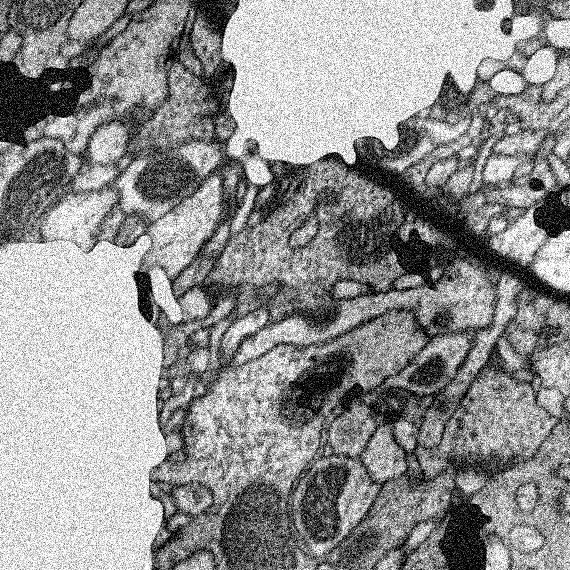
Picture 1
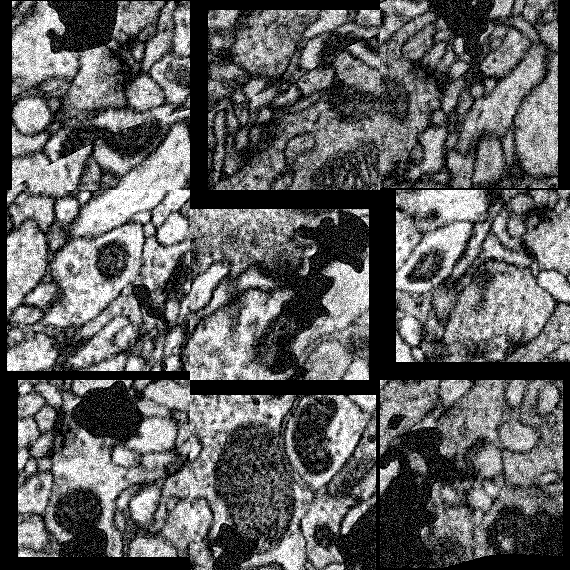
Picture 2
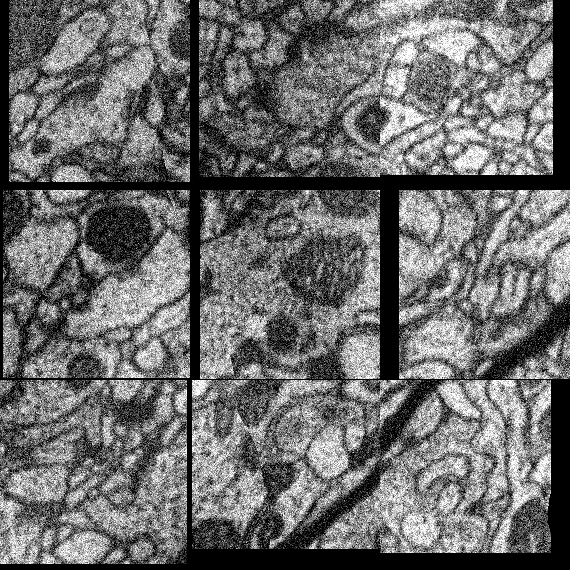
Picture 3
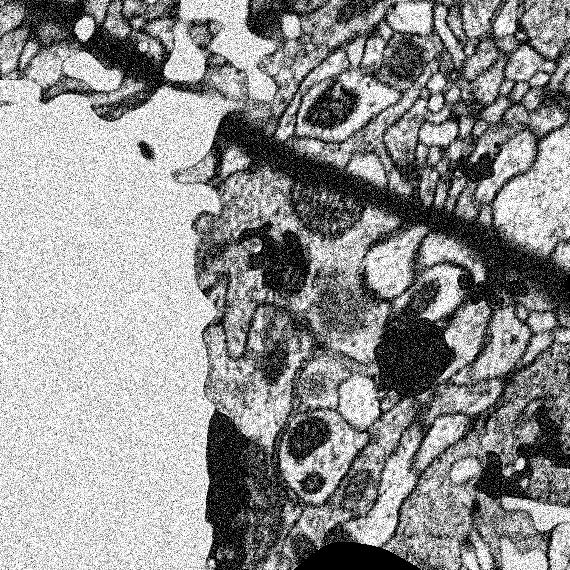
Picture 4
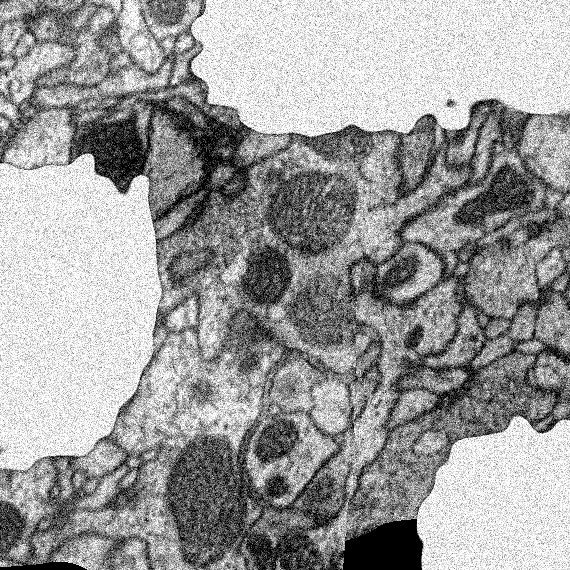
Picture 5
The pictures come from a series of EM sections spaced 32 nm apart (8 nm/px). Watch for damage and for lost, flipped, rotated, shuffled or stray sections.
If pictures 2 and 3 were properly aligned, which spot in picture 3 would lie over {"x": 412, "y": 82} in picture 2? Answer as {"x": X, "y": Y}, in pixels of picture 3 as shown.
{"x": 445, "y": 204}

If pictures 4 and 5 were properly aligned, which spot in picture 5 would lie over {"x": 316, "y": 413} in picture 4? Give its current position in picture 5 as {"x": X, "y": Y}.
{"x": 286, "y": 417}

